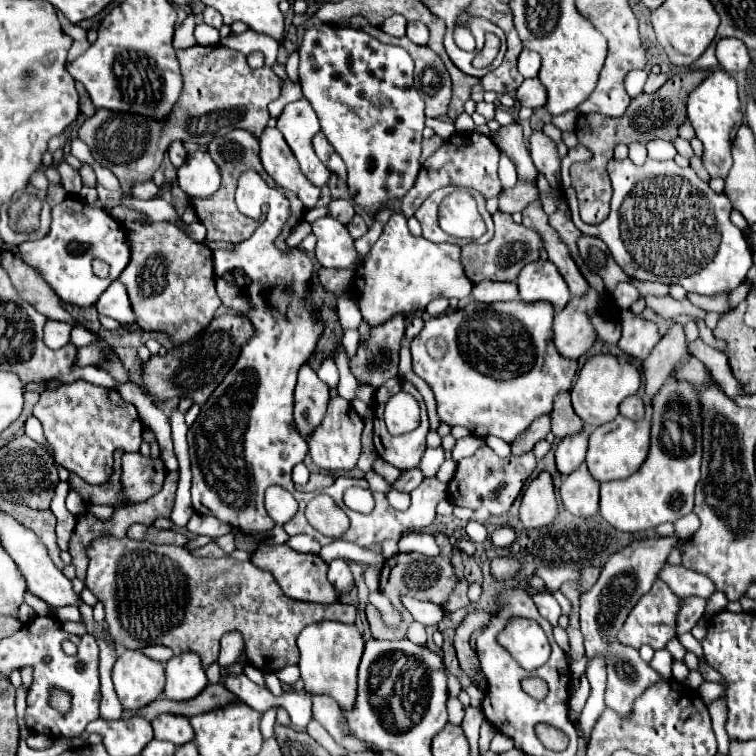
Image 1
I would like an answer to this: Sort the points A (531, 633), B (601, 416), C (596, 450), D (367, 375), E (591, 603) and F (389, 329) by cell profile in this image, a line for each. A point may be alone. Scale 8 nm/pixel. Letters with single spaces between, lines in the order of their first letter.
A
B
C
D F
E

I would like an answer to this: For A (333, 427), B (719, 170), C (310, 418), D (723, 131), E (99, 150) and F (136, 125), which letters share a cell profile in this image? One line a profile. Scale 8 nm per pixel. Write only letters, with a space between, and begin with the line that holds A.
A
B D
C
E F

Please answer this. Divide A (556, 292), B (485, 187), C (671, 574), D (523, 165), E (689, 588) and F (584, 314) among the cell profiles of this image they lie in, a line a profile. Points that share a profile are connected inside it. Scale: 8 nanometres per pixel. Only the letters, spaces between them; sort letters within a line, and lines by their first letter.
A
B
C E
D
F

